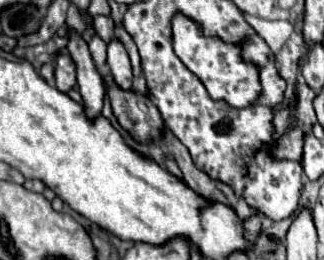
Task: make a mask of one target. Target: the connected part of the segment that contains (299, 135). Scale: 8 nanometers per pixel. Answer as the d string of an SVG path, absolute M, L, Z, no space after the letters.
M293 124L273 146L273 156L277 156L279 160L287 158L287 160L297 160L301 162L303 156L303 138L305 132L299 124Z

